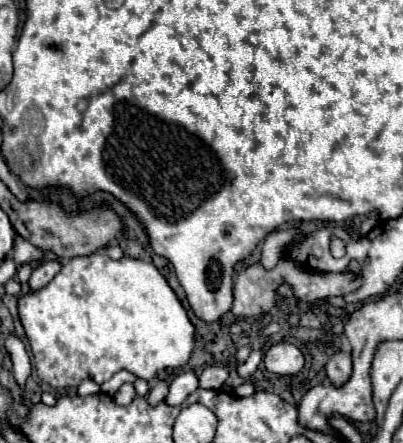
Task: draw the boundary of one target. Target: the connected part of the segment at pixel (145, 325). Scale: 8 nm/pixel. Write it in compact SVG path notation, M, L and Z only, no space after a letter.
M104 251L70 259L46 287L22 295L18 317L30 341L38 377L54 389L78 387L88 377L104 383L120 369L128 369L140 379L152 379L158 371L182 367L194 347L194 327L164 275L148 261L132 257L114 261Z

